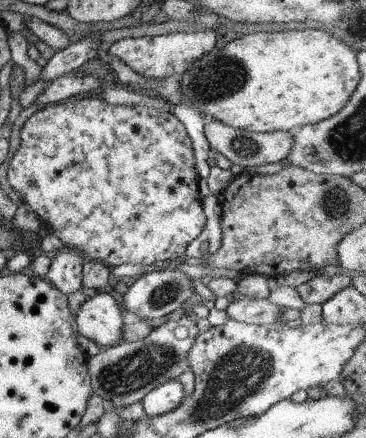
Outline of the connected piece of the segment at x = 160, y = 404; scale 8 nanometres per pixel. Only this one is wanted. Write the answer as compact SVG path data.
M178 379L168 380L156 386L141 400L146 418L152 420L156 416L164 416L166 412L172 412L176 406L180 406L182 396L184 390Z

